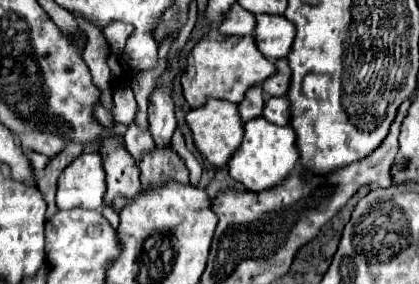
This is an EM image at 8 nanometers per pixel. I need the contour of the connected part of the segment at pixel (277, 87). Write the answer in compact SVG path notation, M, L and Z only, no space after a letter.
M277 59L275 67L277 67L275 77L267 77L267 81L263 81L263 91L267 97L283 97L289 87L291 71L287 65L287 59Z

